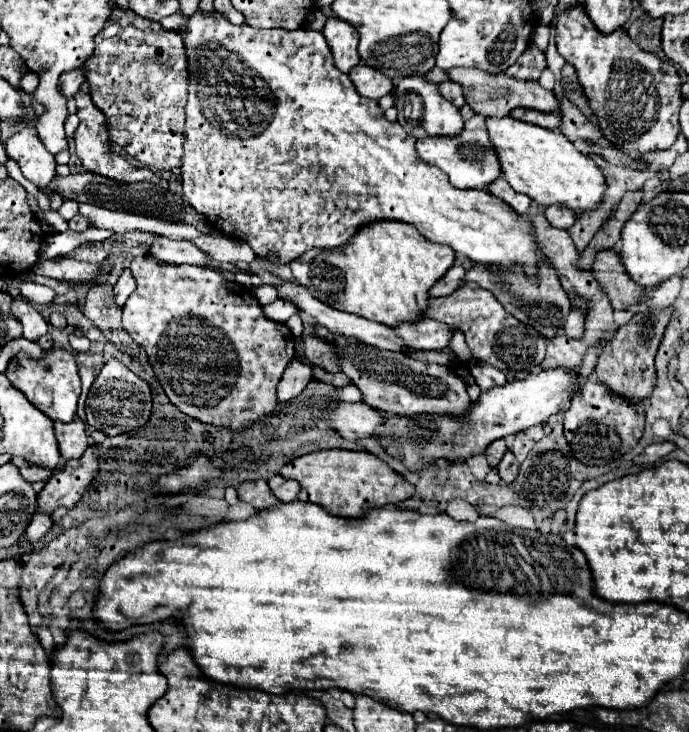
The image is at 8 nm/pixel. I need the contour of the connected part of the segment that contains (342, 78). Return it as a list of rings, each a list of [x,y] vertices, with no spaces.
[[[195,12],[195,16],[187,18],[187,30],[181,34],[185,40],[187,58],[189,58],[189,100],[185,108],[187,122],[185,122],[183,160],[179,166],[181,178],[183,178],[183,194],[199,214],[215,222],[213,224],[215,228],[219,228],[223,234],[231,238],[247,242],[259,258],[269,260],[269,254],[273,252],[277,256],[275,264],[289,264],[289,260],[297,260],[311,248],[337,248],[345,244],[349,238],[355,236],[357,230],[361,230],[363,226],[371,222],[393,220],[393,222],[413,224],[427,240],[447,244],[455,252],[467,256],[471,262],[477,262],[477,264],[521,266],[527,276],[533,276],[537,272],[539,260],[545,260],[543,252],[539,250],[535,242],[535,236],[531,234],[533,232],[531,224],[527,222],[525,216],[515,214],[503,200],[491,196],[485,190],[459,190],[451,186],[445,172],[417,158],[415,138],[407,136],[407,132],[403,130],[399,122],[385,120],[377,102],[359,96],[355,86],[351,84],[351,78],[335,68],[331,50],[327,48],[327,42],[321,32],[307,30],[307,28],[299,28],[295,32],[283,30],[283,28],[257,30],[257,28],[249,28],[247,24],[233,26],[219,12],[213,12],[213,14]]]

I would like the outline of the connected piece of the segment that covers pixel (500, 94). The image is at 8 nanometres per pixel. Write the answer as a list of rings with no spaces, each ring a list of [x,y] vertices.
[[[449,68],[447,70],[449,80],[463,86],[465,102],[473,108],[475,114],[481,116],[509,116],[513,108],[533,108],[541,112],[555,112],[557,110],[557,98],[551,90],[545,90],[539,86],[539,82],[523,82],[515,80],[507,74],[491,74],[483,72],[479,68]]]

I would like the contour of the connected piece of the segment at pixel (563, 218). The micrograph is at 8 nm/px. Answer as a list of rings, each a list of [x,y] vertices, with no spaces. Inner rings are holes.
[[[555,204],[555,206],[547,206],[545,208],[545,216],[547,216],[547,220],[555,226],[555,228],[571,228],[573,224],[575,224],[575,220],[577,220],[577,216],[575,214],[571,214],[567,208],[563,208],[563,206],[559,206],[559,204]]]

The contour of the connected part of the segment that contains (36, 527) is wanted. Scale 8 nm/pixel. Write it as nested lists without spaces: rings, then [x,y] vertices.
[[[35,512],[35,516],[31,518],[31,524],[29,524],[29,528],[27,528],[27,532],[25,532],[25,538],[27,540],[31,540],[31,542],[35,542],[35,540],[41,540],[45,534],[47,534],[47,530],[53,526],[53,520],[51,520],[51,514],[49,512]]]

